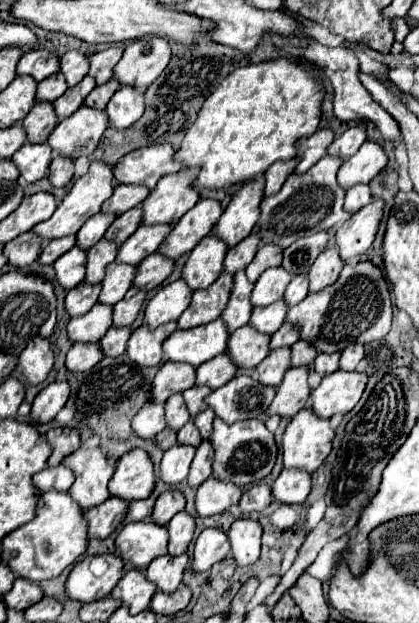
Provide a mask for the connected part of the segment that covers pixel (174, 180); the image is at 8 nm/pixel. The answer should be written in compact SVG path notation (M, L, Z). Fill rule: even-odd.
M196 169L164 175L142 201L144 215L140 225L174 225L186 211L190 211L198 201L198 191L190 187L196 175Z

